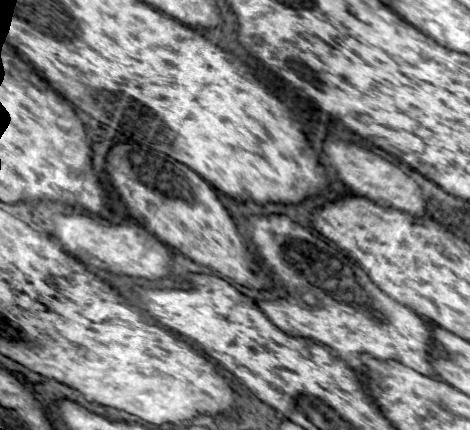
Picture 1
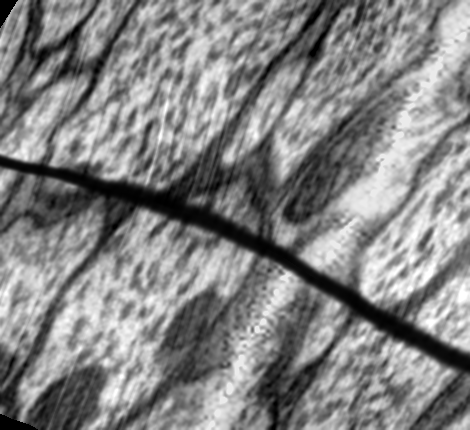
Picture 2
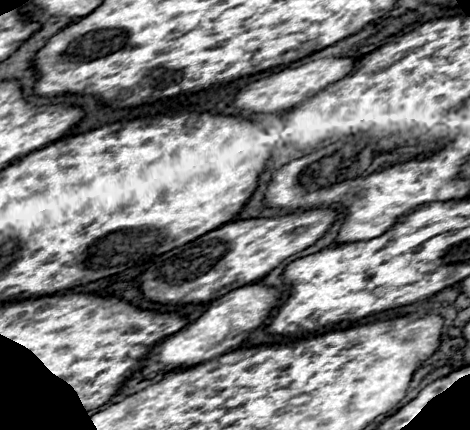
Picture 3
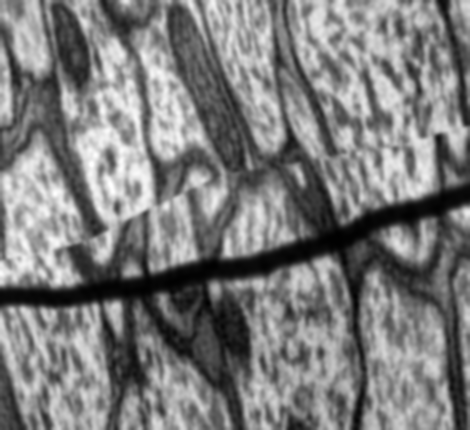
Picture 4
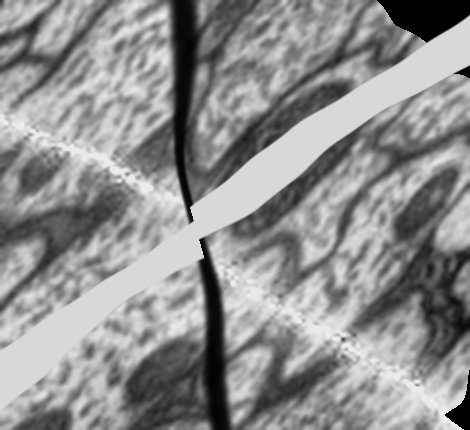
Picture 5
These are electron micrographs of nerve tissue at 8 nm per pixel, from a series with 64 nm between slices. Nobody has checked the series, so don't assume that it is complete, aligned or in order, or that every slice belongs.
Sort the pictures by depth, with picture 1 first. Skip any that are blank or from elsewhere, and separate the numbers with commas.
1, 3, 5, 2, 4

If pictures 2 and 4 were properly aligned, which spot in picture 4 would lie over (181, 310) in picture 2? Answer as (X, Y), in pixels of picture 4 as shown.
(247, 332)

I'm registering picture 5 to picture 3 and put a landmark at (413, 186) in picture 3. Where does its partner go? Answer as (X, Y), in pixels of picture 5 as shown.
(340, 192)

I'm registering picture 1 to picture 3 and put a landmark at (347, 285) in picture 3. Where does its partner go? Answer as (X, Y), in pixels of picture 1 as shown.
(232, 329)

